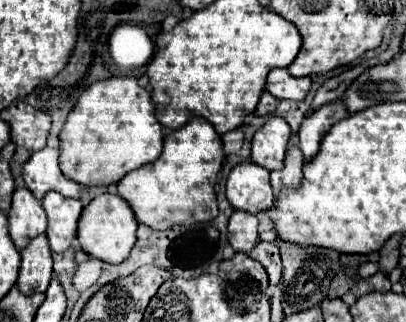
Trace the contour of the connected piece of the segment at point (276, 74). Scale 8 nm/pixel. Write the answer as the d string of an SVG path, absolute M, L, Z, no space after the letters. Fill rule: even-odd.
M273 68L267 76L265 90L279 100L283 98L301 100L307 96L309 86L311 86L311 78L295 78L287 72L287 68Z

